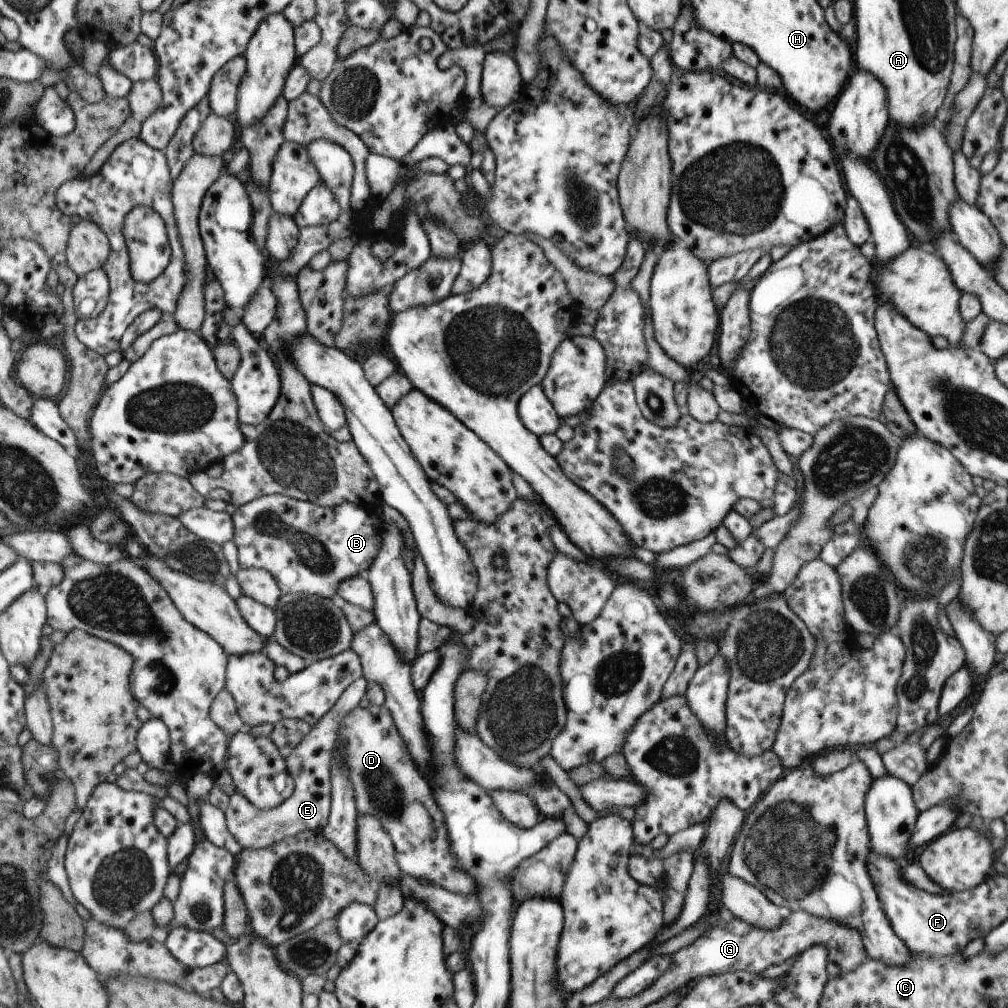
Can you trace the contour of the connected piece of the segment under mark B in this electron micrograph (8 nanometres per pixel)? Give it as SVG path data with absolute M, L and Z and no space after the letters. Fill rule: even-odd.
M267 495L238 507L236 513L232 516L232 521L234 526L233 540L236 547L238 547L238 563L240 563L240 569L258 568L266 570L274 578L274 581L278 584L280 591L286 595L291 593L308 594L312 597L323 597L324 599L335 600L341 603L340 596L337 594L339 585L347 579L361 574L365 575L365 573L372 567L376 556L379 554L379 540L377 537L380 534L382 519L377 513L368 511L367 509L364 509L359 505L354 505L353 503L344 502L334 507L322 507L313 504L311 501L300 501L281 495Z

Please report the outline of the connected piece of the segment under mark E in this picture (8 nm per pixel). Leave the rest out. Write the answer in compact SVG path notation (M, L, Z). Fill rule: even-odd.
M361 677L348 686L337 704L314 726L312 731L286 758L288 773L295 783L293 794L285 802L272 809L260 809L236 792L230 797L225 812L226 823L235 840L246 849L262 849L273 846L287 837L318 831L326 827L331 812L331 760L333 742L337 738L339 722L345 715L358 707L364 698L367 681Z

